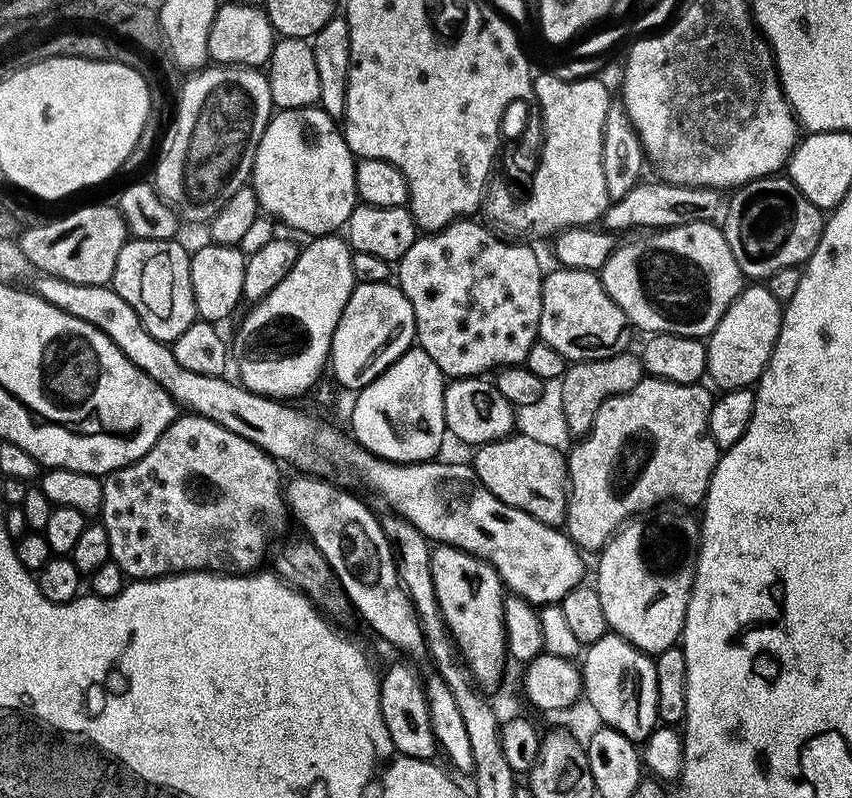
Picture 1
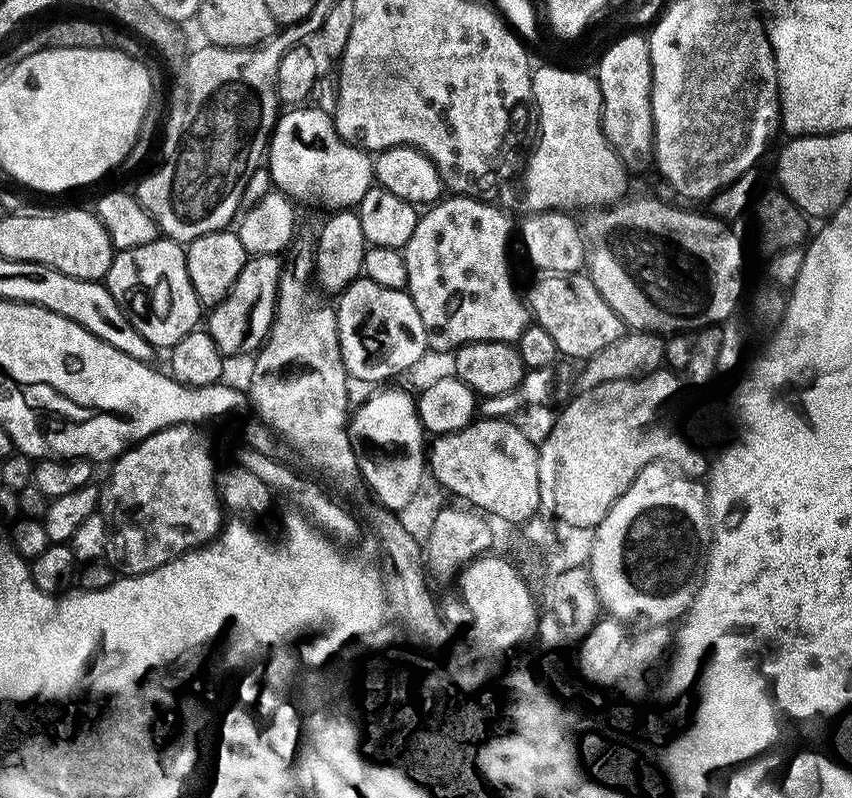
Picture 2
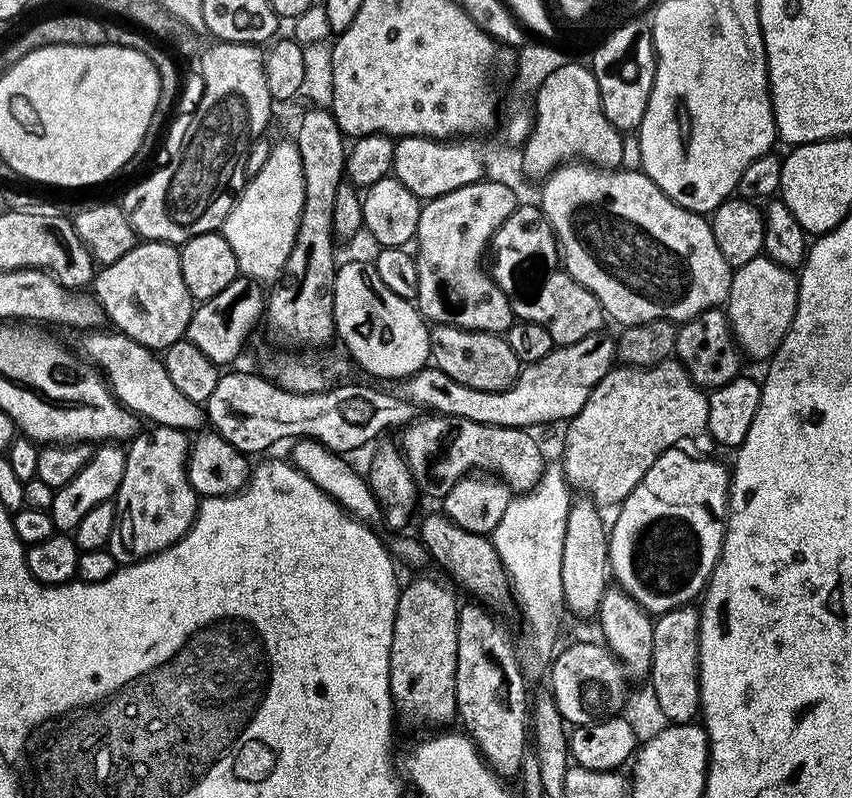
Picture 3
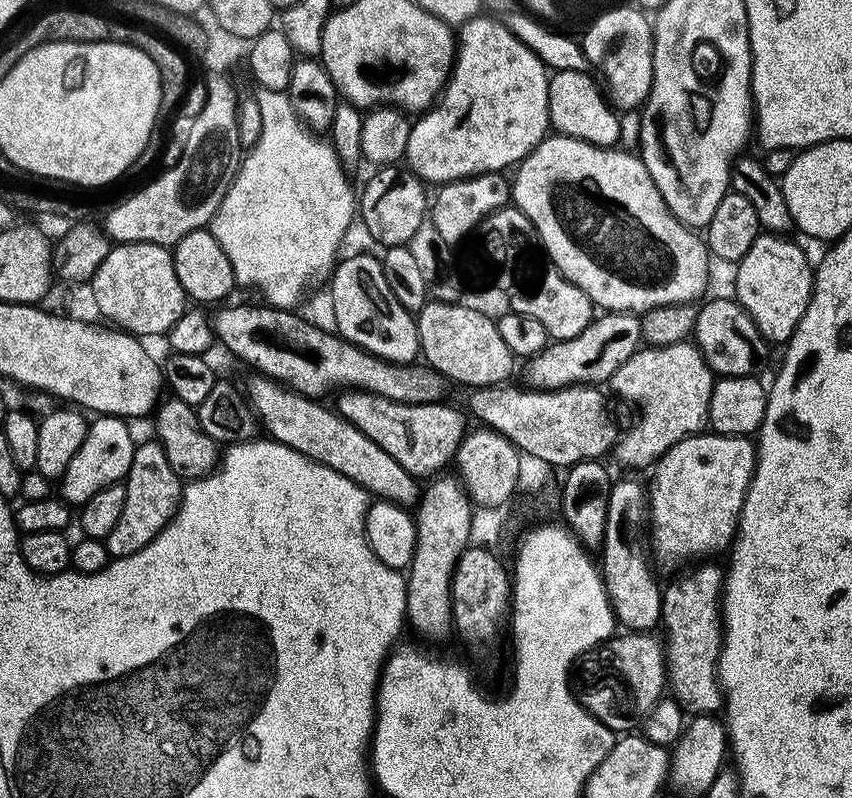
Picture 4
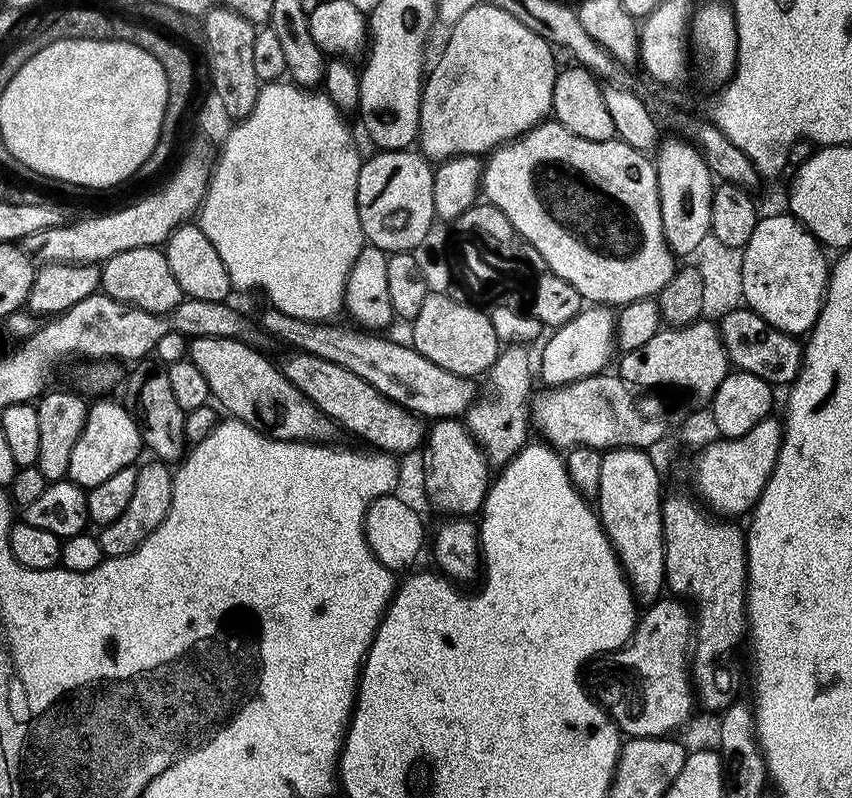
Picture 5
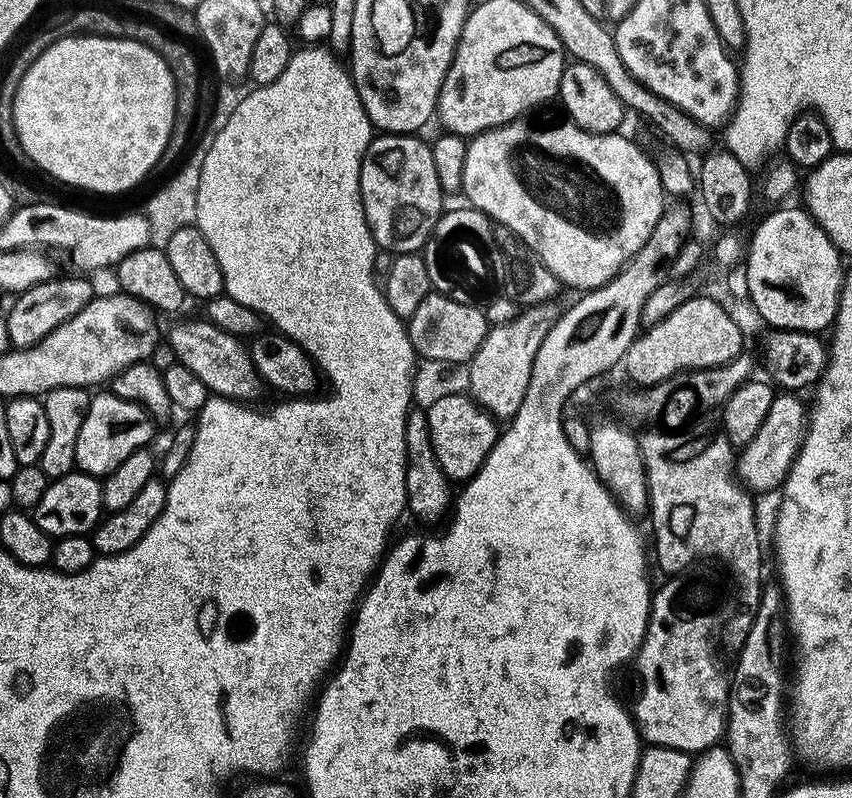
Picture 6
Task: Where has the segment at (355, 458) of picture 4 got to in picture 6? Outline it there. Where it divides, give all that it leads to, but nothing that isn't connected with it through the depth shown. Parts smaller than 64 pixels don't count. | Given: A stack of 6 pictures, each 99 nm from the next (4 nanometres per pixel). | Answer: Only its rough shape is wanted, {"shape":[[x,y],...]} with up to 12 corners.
{"shape":[[206,318],[167,329],[177,361],[212,396],[262,389],[249,345]]}

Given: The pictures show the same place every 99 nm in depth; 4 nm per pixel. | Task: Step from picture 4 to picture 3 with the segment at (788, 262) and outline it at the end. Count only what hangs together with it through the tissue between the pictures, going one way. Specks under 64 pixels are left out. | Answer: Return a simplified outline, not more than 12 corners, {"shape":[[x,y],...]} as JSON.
{"shape":[[766,255],[733,271],[728,325],[745,357],[772,359],[798,276]]}

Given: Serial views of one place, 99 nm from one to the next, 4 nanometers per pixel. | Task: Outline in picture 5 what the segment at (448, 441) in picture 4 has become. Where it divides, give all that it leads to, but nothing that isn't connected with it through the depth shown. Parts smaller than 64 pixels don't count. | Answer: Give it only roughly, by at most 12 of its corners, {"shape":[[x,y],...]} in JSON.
{"shape":[[288,352],[284,377],[322,414],[389,454],[426,440],[415,412],[358,374]]}

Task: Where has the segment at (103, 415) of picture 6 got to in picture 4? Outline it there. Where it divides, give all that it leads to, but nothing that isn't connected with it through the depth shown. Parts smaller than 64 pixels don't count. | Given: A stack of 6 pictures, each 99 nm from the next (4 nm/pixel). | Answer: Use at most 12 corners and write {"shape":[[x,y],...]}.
{"shape":[[97,415],[58,481],[70,506],[123,481],[137,441]]}

